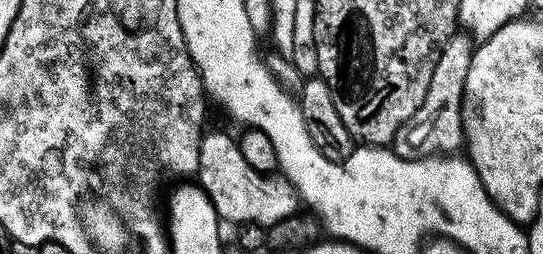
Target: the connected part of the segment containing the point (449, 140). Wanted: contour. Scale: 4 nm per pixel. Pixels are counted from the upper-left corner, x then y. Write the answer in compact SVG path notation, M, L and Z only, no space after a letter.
M455 35L446 40L438 50L436 67L432 71L432 83L420 111L400 127L394 137L392 151L406 161L421 161L426 154L434 155L445 145L454 145L462 137L462 88L467 88L472 73L472 44L466 35Z

